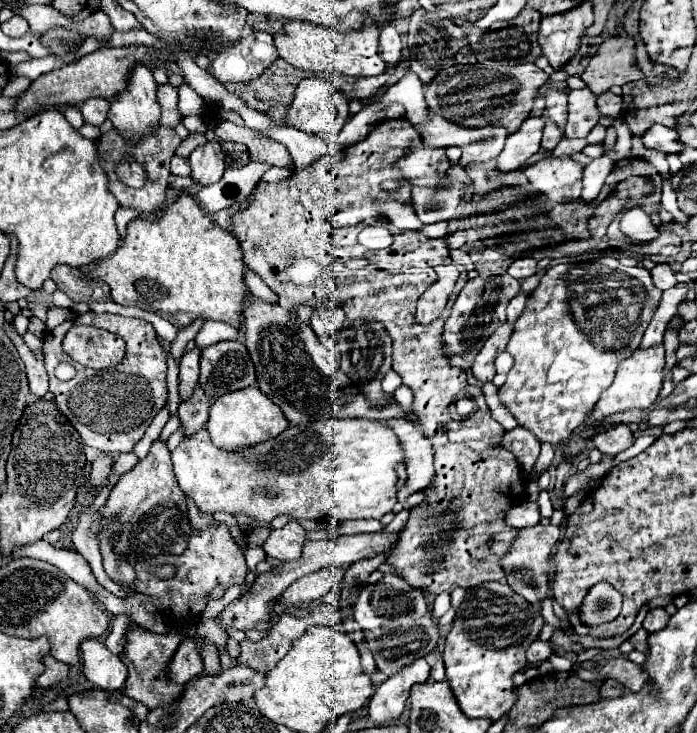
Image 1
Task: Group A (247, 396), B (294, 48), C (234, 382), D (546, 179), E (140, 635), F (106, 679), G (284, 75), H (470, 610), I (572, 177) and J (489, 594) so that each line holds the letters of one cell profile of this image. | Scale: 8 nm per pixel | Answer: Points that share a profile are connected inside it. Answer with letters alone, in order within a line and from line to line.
A
B
C
D I
E
F
G
H J

